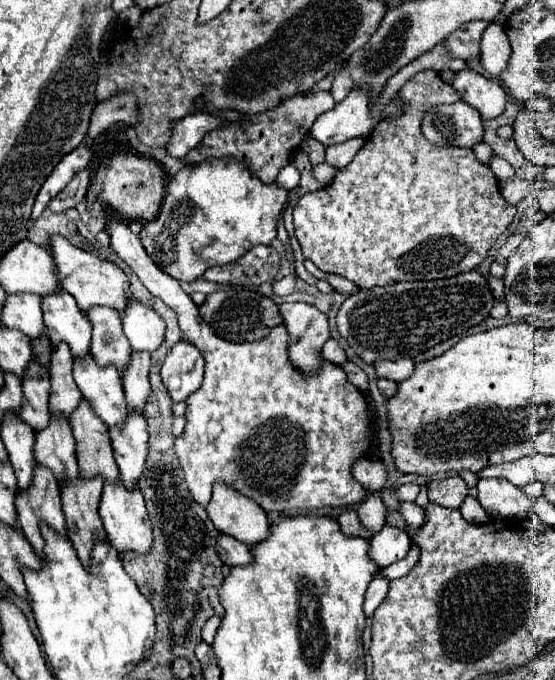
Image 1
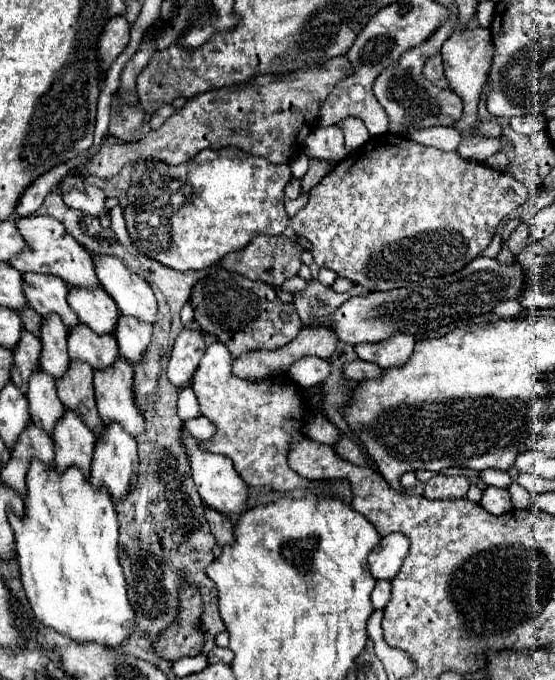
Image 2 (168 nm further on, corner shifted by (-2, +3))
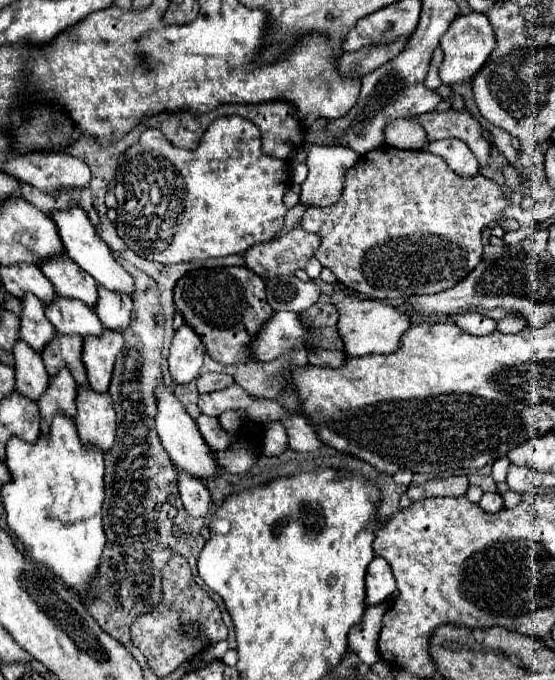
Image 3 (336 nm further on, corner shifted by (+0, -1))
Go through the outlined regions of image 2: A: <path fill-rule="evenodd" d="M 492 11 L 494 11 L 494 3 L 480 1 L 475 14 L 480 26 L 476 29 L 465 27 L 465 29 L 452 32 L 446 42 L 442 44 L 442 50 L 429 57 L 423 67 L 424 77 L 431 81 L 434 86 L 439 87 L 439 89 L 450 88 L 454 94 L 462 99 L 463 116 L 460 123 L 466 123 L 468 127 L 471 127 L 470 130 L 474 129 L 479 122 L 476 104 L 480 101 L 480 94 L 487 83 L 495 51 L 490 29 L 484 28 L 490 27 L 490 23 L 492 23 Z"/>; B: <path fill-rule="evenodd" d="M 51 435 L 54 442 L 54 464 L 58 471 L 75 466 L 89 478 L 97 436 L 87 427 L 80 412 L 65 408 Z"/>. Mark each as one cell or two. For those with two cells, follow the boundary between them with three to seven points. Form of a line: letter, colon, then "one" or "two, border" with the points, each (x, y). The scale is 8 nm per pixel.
A: two, border (440, 52), (443, 75), (449, 87)
B: one

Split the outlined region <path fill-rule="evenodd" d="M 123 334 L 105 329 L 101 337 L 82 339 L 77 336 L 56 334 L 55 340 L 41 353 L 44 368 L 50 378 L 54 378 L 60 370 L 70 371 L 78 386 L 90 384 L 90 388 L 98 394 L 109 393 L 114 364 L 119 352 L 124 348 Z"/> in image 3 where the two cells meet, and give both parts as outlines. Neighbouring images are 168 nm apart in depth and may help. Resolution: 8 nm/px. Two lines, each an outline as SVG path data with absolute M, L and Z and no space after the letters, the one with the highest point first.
M105 329L101 337L84 339L82 359L88 384L95 393L109 393L114 364L124 343L123 334L109 329Z
M56 334L55 340L41 353L48 376L54 378L60 370L67 370L78 386L87 385L87 373L82 359L83 346L82 338Z

